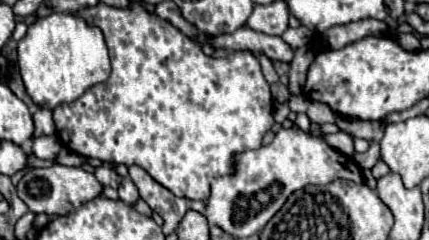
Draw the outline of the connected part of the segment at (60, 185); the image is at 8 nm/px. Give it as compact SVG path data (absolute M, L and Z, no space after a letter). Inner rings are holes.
M54 164L50 168L36 168L26 172L18 182L18 196L26 202L26 206L34 214L40 214L40 212L46 212L52 216L72 214L84 202L90 202L100 194L102 194L102 184L94 178L94 174L84 172L82 168L76 168L76 166Z

